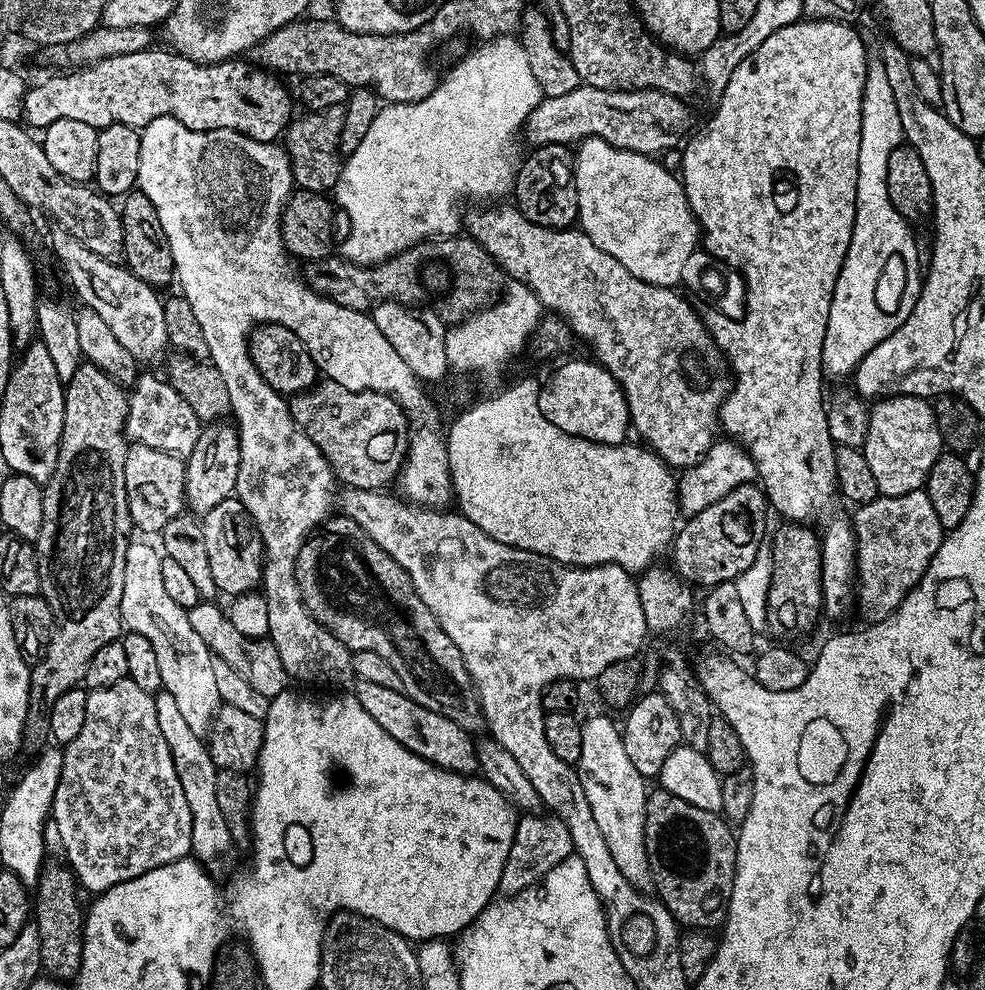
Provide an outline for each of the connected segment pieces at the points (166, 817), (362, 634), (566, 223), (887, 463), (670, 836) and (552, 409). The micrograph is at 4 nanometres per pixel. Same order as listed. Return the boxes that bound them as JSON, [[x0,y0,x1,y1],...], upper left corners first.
[[50,677,193,893],[297,514,485,734],[514,143,578,228],[862,394,944,496],[646,787,736,930],[538,358,630,444]]

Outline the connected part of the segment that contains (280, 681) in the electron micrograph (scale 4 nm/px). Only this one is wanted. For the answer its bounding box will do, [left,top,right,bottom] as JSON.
[187,602,290,698]

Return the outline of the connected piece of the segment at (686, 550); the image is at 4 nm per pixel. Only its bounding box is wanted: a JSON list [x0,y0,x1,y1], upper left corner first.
[670,483,770,590]

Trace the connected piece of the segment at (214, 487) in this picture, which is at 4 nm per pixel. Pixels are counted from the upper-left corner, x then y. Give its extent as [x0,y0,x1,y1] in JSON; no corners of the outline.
[184,422,240,514]

